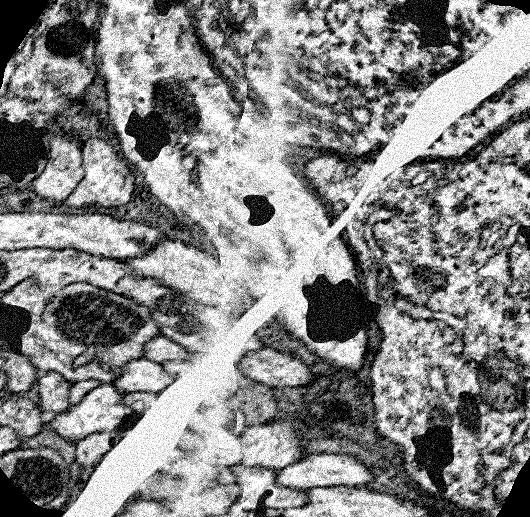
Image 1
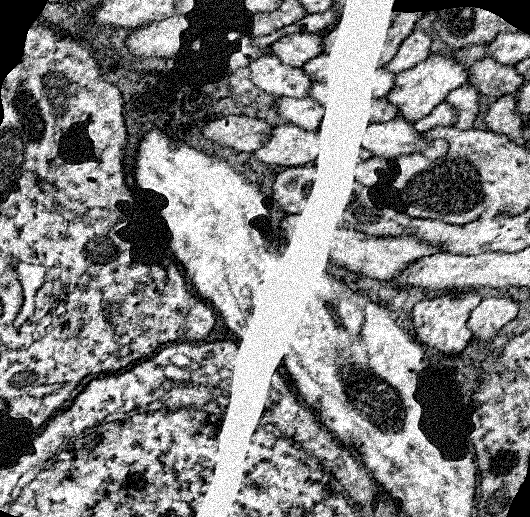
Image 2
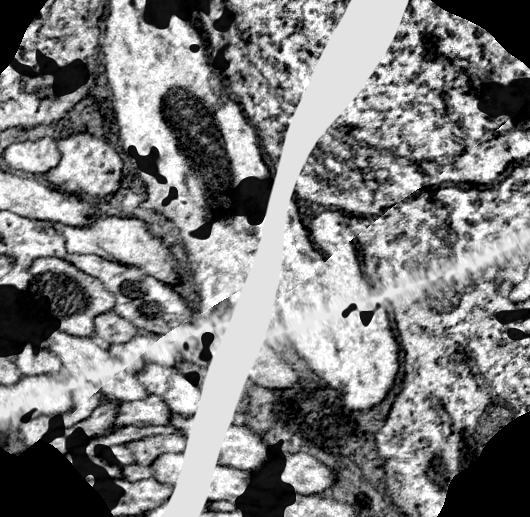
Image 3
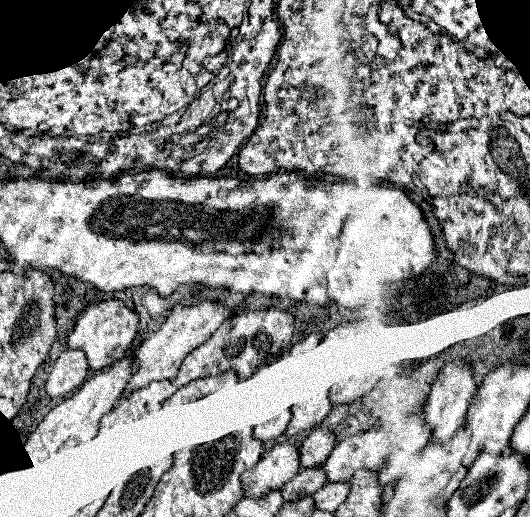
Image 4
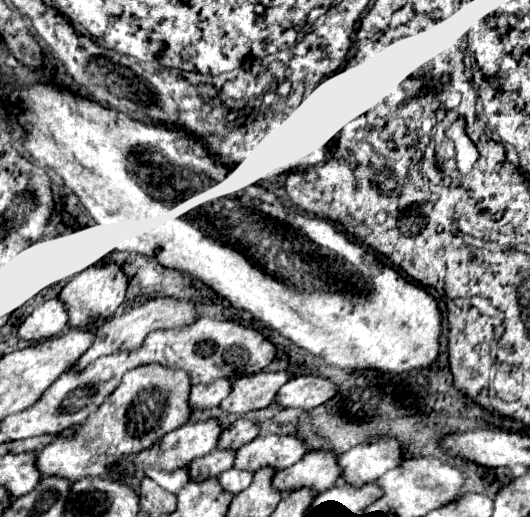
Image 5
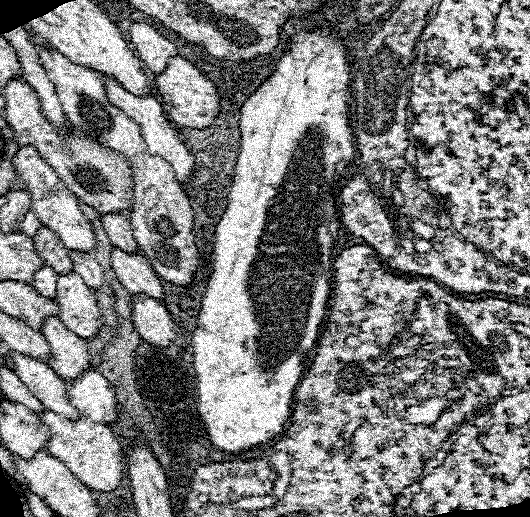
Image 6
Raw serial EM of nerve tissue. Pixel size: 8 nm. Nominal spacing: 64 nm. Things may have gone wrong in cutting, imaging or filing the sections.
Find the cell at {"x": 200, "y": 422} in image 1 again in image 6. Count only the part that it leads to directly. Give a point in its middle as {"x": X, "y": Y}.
{"x": 83, "y": 264}

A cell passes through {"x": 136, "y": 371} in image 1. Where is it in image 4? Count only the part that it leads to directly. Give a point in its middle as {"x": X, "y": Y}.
{"x": 278, "y": 465}

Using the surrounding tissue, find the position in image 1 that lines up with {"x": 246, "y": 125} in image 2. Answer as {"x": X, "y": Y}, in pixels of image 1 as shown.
{"x": 254, "y": 372}

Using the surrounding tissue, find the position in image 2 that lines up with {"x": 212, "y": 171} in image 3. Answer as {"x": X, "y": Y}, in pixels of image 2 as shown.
{"x": 337, "y": 351}

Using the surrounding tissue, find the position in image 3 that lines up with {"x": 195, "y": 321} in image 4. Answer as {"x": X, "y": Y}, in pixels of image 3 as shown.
{"x": 133, "y": 245}

